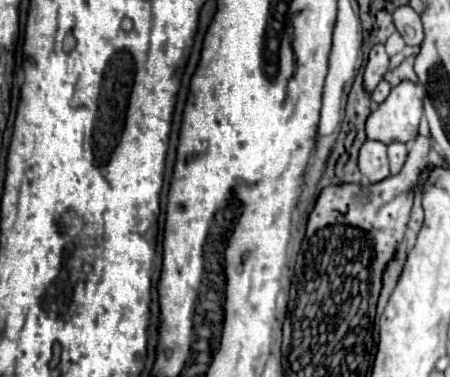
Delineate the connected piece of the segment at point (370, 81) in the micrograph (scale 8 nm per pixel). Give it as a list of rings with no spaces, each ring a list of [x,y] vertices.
[[[373,45],[371,53],[369,53],[369,61],[365,67],[365,91],[371,93],[377,83],[383,79],[383,75],[389,69],[389,55],[385,53],[385,45]]]

